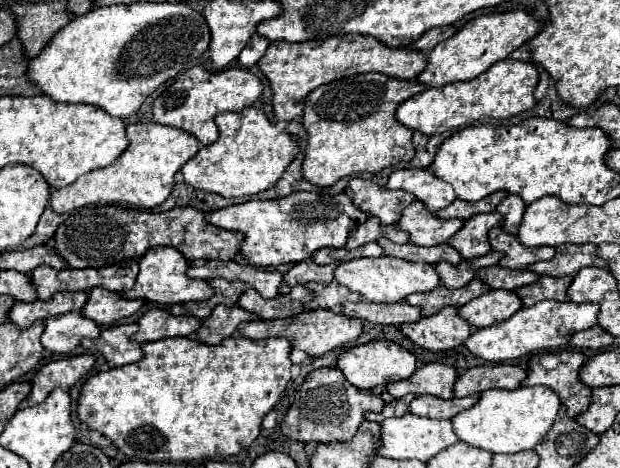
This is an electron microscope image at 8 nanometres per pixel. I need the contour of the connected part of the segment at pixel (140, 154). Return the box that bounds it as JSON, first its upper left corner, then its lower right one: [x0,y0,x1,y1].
[51,122,199,214]

